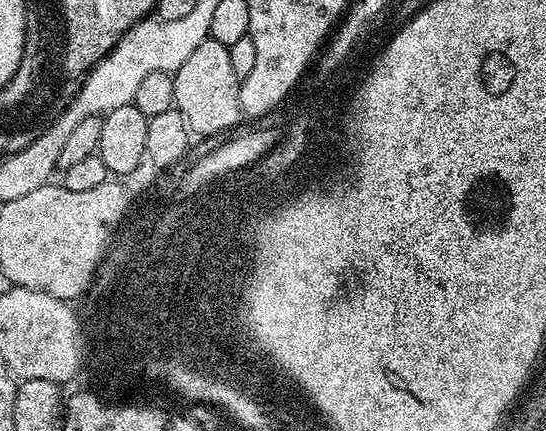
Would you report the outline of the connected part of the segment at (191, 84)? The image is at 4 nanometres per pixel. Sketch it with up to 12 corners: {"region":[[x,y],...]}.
{"region":[[227,45],[198,47],[172,77],[197,138],[242,121]]}

